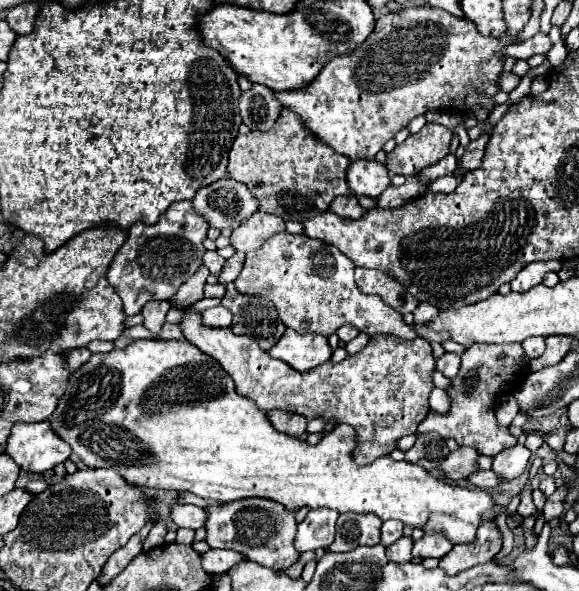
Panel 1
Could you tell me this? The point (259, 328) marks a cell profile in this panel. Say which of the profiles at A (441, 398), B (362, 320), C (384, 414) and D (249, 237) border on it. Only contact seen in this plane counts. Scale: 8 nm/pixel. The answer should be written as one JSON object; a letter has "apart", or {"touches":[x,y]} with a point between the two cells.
{"A":"apart","B":{"touches":[263,298]},"C":{"touches":[253,340]},"D":"apart"}

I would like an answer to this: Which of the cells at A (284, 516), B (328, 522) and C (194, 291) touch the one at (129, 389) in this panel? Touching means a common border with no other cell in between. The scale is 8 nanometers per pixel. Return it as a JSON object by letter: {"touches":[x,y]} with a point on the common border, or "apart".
{"A":{"touches":[262,497]},"B":{"touches":[328,507]},"C":"apart"}

